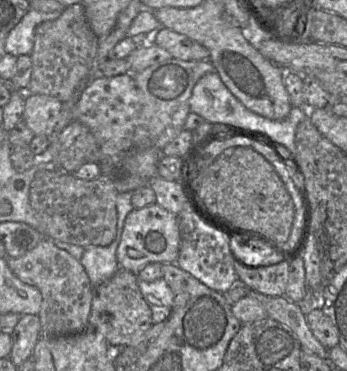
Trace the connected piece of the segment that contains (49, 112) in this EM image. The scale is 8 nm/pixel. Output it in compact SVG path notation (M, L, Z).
M26 94L23 121L36 135L51 137L62 118L63 103L55 97Z

